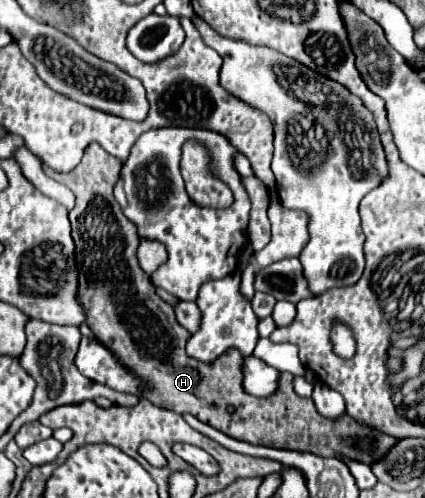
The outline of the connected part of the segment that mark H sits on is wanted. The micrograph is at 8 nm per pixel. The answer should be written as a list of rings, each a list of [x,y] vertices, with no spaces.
[[[90,142],[76,170],[58,174],[44,162],[42,168],[46,176],[66,184],[76,194],[70,222],[80,270],[78,296],[86,308],[86,324],[96,338],[114,352],[122,366],[144,382],[142,398],[178,414],[194,414],[200,422],[238,440],[304,450],[318,456],[336,456],[342,452],[370,464],[372,460],[382,458],[396,442],[396,438],[388,434],[362,428],[346,414],[336,422],[322,418],[316,412],[312,398],[300,398],[294,392],[292,376],[286,372],[280,374],[278,390],[270,398],[256,398],[244,392],[240,370],[242,354],[236,348],[226,350],[226,354],[214,362],[190,358],[186,354],[186,338],[190,338],[190,332],[186,332],[184,326],[178,326],[174,310],[154,294],[150,276],[136,260],[138,232],[134,222],[122,214],[120,204],[114,200],[112,188],[120,178],[122,162],[106,154],[96,142]]]

